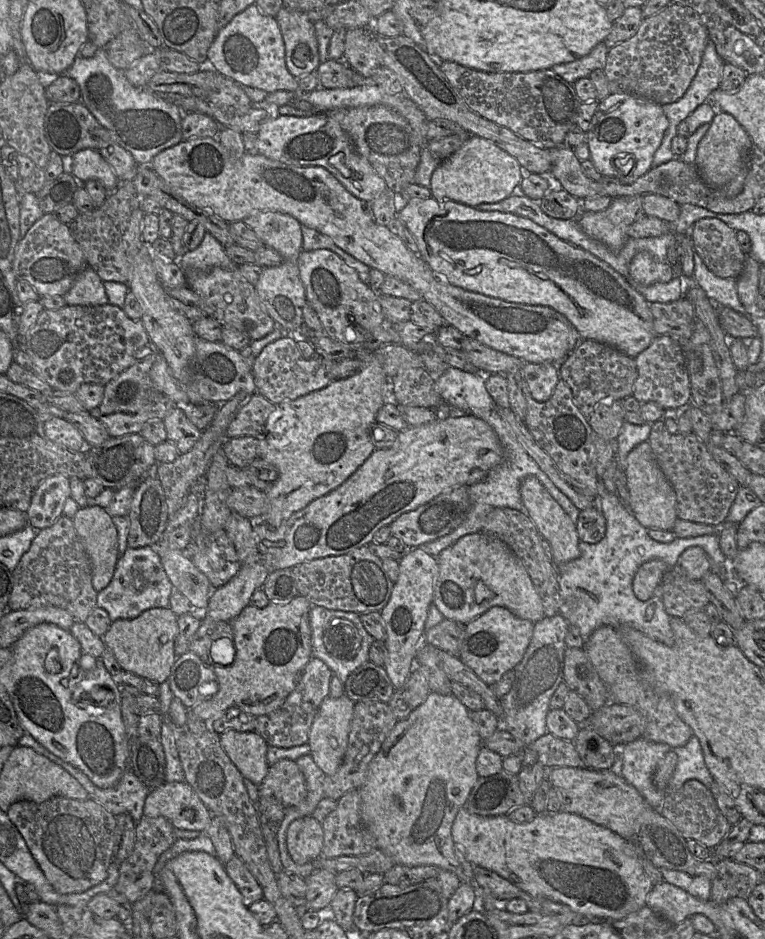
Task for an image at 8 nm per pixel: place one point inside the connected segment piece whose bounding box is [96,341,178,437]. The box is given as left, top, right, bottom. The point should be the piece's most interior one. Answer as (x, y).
(130, 400)

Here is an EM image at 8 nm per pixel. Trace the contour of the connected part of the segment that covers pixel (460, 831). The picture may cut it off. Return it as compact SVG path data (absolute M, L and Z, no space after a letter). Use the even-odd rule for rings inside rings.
M463 806L460 808L454 819L451 828L451 835L454 843L461 848L466 859L472 865L480 866L482 868L494 871L525 893L533 897L546 898L554 902L565 904L572 911L587 918L593 918L602 921L620 920L630 913L633 913L644 907L646 905L647 896L654 886L643 869L642 858L644 854L636 841L626 840L604 826L595 824L592 821L577 814L564 812L562 810L556 813L536 814L534 819L530 822L516 823L511 821L507 815L480 816L470 813L466 807Z

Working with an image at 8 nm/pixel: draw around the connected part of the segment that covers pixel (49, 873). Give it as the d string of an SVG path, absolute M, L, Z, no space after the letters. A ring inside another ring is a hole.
M55 796L42 803L18 801L10 806L7 815L57 893L82 893L107 878L117 853L117 822L113 814L93 799Z

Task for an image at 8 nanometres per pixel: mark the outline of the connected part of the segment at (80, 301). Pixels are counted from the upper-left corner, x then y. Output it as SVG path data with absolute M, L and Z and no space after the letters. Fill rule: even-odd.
M85 267L76 277L71 288L63 295L70 306L101 306L108 304L103 281L90 267Z

